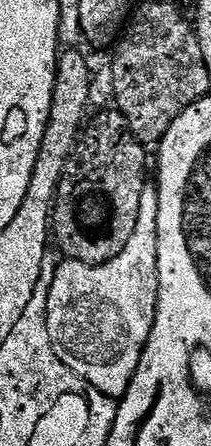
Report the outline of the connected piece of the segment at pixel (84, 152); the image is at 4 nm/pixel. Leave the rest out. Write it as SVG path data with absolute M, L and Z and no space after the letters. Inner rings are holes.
M117 108L103 110L95 119L82 127L75 139L75 146L67 155L67 167L55 194L55 205L51 212L53 242L70 261L100 266L113 260L129 244L133 228L137 228L137 211L141 208L141 192L149 184L147 178L147 154L144 143L138 142L127 127L125 116Z

